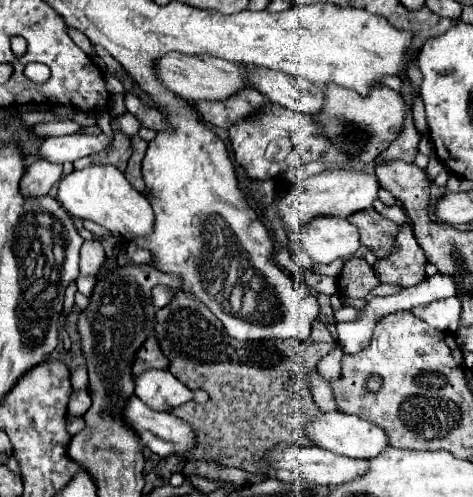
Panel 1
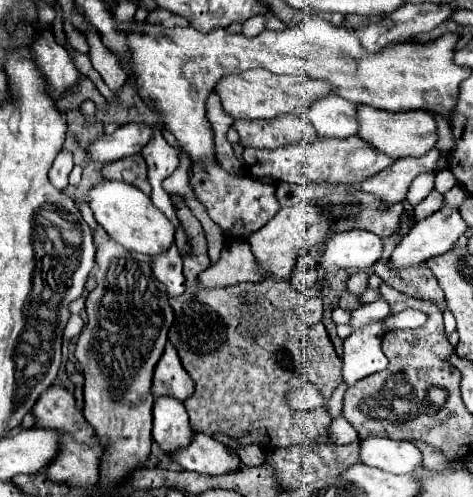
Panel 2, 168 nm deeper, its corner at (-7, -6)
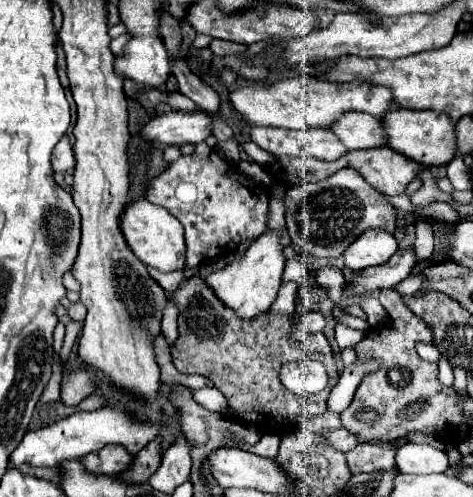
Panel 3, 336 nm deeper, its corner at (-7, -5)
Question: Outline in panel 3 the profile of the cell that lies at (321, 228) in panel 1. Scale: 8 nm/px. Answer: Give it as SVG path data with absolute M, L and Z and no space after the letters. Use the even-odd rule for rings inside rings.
M371 229L349 245L343 259L349 269L363 271L371 265L387 263L395 251L397 251L397 241L391 233L383 229Z

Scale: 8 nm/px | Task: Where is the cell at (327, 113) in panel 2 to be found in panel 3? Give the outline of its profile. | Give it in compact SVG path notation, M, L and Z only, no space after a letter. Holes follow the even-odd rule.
M343 113L339 121L331 125L331 131L351 149L379 149L387 147L387 137L379 119L367 113Z

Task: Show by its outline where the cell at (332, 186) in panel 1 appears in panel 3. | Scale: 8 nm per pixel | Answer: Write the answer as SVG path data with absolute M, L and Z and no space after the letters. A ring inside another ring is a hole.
M267 231L247 249L247 253L237 257L225 269L211 273L205 279L205 283L219 297L219 301L223 301L229 309L233 309L241 319L249 321L249 319L257 317L259 313L269 311L271 303L277 297L283 267L285 267L285 257L281 251L283 251L283 247L279 243L279 235L273 231Z

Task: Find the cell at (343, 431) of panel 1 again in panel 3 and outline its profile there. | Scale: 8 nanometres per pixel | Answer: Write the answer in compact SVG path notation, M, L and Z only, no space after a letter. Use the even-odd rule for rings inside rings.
M405 443L403 447L399 447L395 463L399 473L415 473L415 475L445 473L449 469L449 457L445 451L435 449L431 445L415 445L415 443Z

